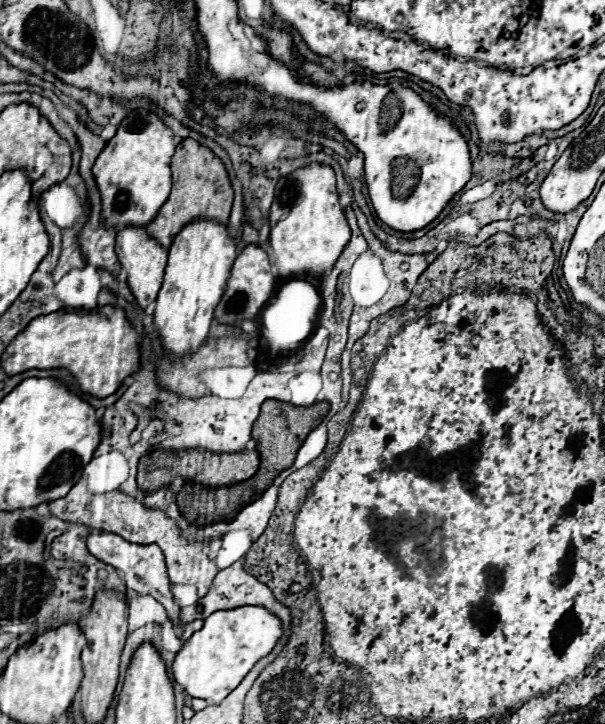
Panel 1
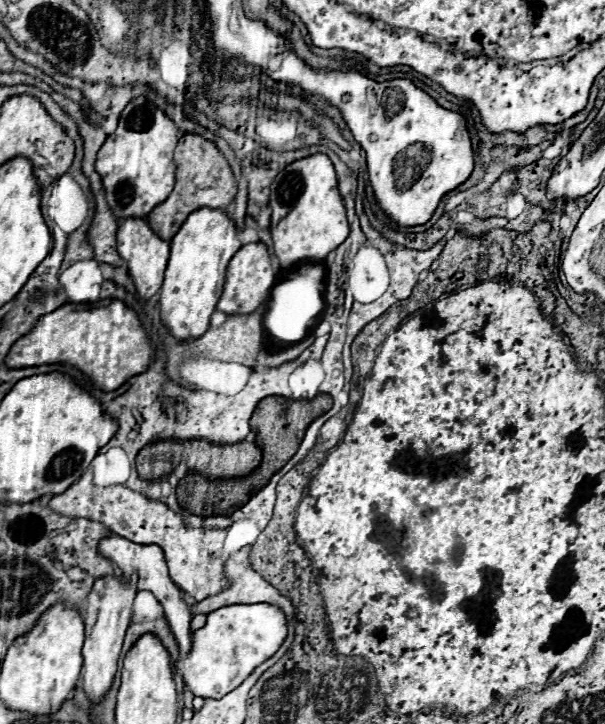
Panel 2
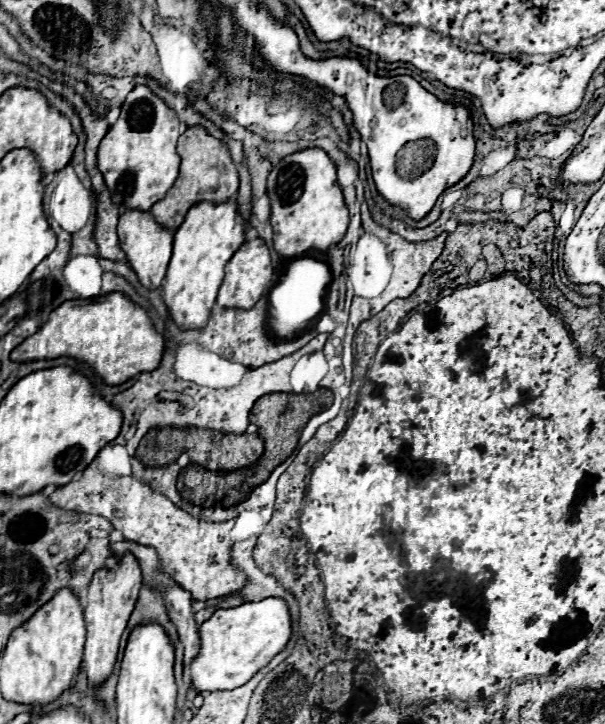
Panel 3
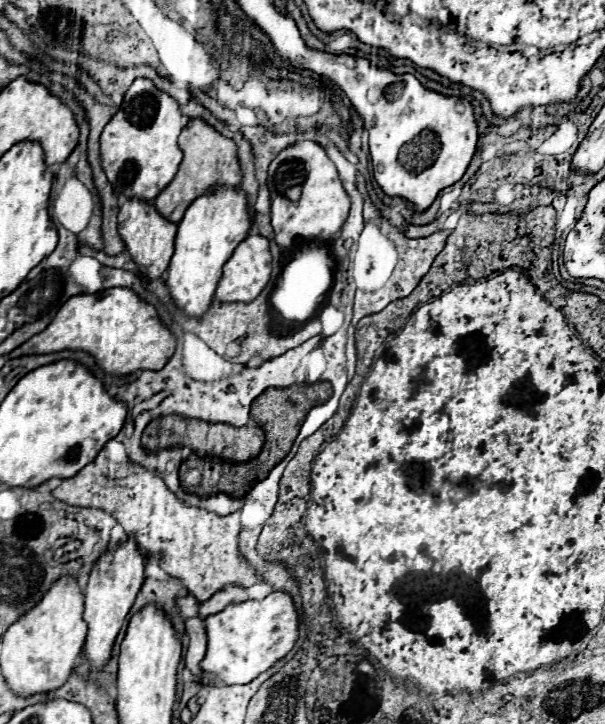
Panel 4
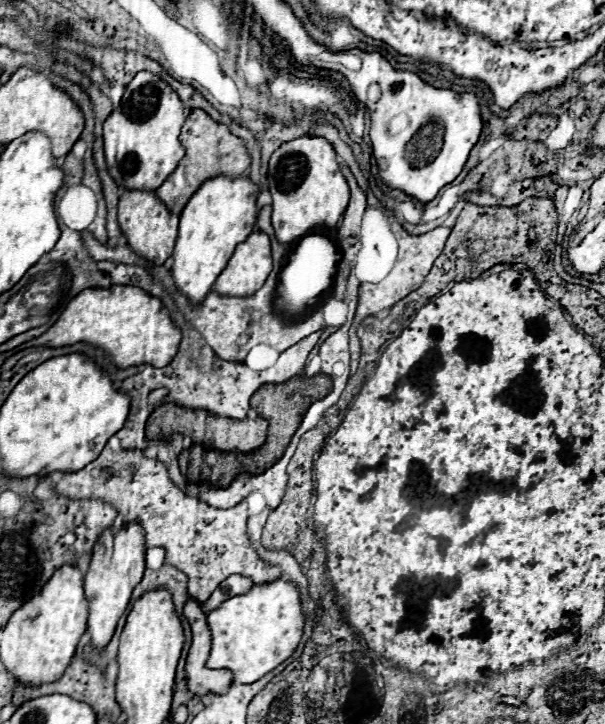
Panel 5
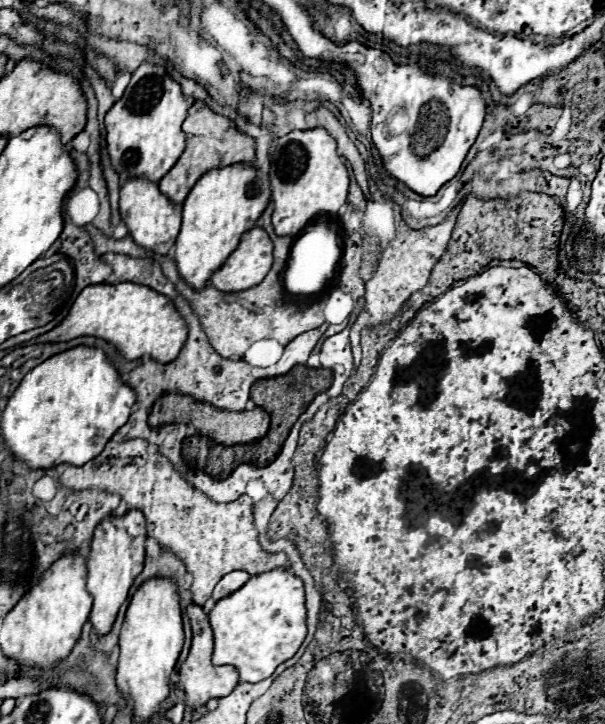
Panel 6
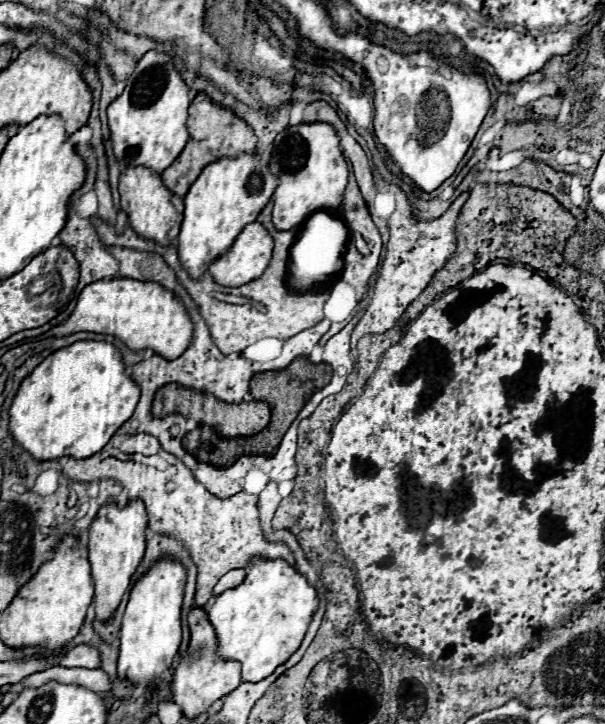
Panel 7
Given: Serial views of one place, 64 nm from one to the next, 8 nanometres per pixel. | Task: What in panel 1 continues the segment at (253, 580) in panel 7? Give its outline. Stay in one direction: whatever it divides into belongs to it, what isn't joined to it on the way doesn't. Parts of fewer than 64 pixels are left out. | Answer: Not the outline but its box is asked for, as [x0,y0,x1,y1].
[172,606,282,704]

